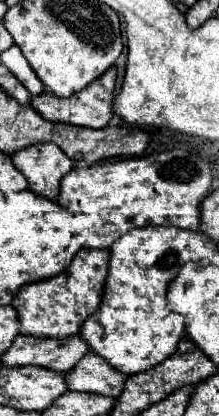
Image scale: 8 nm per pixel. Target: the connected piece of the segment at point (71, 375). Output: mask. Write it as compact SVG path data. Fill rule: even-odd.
M87 352L81 362L67 372L67 386L77 392L93 392L117 398L123 392L127 374L113 370L101 356Z

